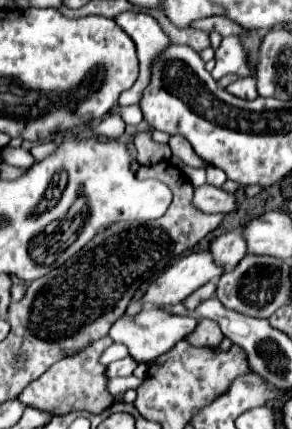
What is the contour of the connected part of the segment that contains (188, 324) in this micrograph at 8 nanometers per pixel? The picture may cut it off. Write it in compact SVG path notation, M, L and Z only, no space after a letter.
M145 309L135 317L123 315L117 323L113 323L109 335L115 343L127 345L129 355L137 363L153 363L159 355L167 353L175 343L185 339L197 327L197 323L199 323L199 319L193 315L175 315L165 309Z

